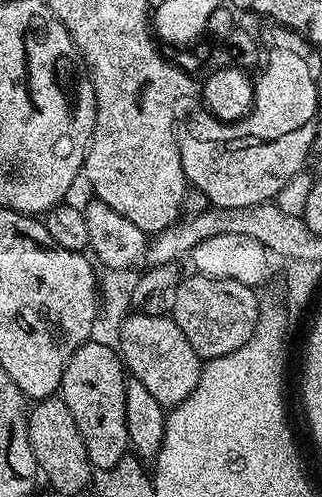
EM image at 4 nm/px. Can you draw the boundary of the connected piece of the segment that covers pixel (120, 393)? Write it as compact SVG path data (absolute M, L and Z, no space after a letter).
M91 340L74 350L73 356L64 368L64 376L60 387L60 397L68 404L68 412L72 412L72 420L76 420L76 428L80 428L80 436L84 440L84 448L88 448L88 460L95 471L111 470L122 458L127 457L131 449L128 436L128 424L124 412L124 392L126 391L127 371L124 363L113 345L105 346L102 342Z

